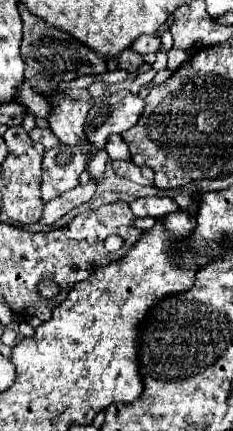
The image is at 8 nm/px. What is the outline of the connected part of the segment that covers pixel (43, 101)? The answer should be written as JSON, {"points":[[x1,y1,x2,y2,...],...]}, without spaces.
{"points":[[26,82,22,86,18,86,16,102,22,102,36,118,50,118,52,104,48,102,48,98,44,94,38,94,36,90,32,90,32,86,26,86]]}

